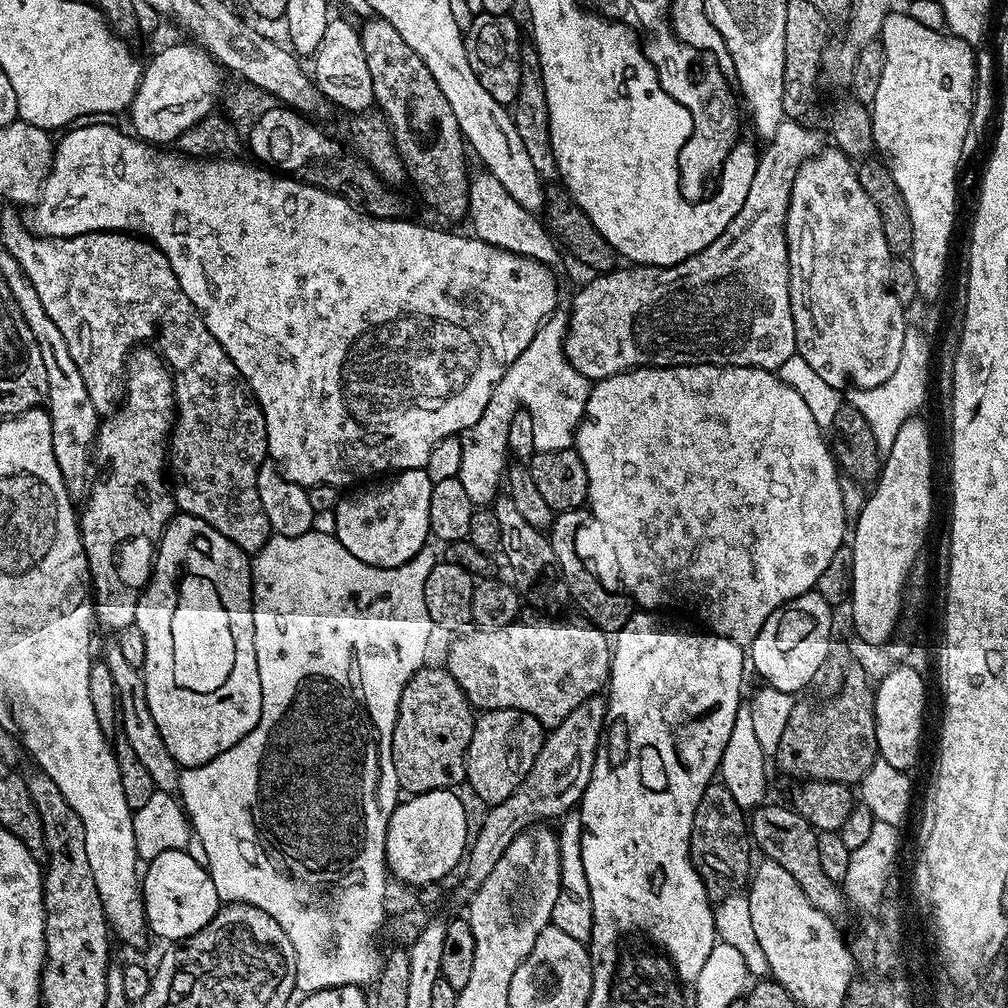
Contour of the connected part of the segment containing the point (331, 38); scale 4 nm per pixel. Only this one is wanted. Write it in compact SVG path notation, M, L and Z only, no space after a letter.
M329 19L322 42L314 55L316 72L314 79L320 93L328 99L329 105L345 108L352 114L364 114L374 104L374 90L370 82L370 66L366 66L366 54L362 50L362 42L357 27L346 20Z

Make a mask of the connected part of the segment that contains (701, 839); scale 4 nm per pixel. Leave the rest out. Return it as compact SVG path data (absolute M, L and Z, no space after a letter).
M722 782L708 784L703 791L702 801L695 811L688 848L692 866L699 874L710 900L722 901L747 885L752 873L750 830L744 810Z

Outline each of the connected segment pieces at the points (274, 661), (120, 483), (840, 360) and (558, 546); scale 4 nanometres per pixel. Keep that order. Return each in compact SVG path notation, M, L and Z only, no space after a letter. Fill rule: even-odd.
M313 530L297 536L269 536L266 546L262 546L262 550L255 553L251 561L254 654L258 658L258 682L262 682L262 714L258 718L258 726L254 726L246 738L230 746L230 750L218 754L218 758L196 768L184 768L180 774L178 799L188 813L193 833L202 840L209 859L207 870L214 882L214 890L218 890L218 898L224 904L252 904L258 910L270 914L270 918L282 926L296 951L296 987L304 994L317 991L318 984L320 988L337 988L347 984L368 986L380 974L382 952L376 949L375 932L379 930L380 923L384 924L386 920L384 899L388 896L390 881L386 856L387 824L398 803L396 795L400 796L402 792L392 757L394 722L406 682L410 682L412 675L425 667L428 639L433 632L431 627L400 628L400 592L416 592L417 597L424 597L426 578L430 578L430 570L434 570L437 562L435 550L432 546L425 546L413 560L402 566L375 568L354 558L346 546L334 542L331 531ZM347 740L352 740L352 772L344 772L344 756L340 753L340 747ZM331 788L336 788L336 820L326 821L324 836L320 836L320 803L324 800L323 792Z
M152 346L133 348L126 357L126 391L123 393L122 403L99 425L95 447L98 454L100 450L100 473L95 473L86 493L88 505L84 512L82 508L78 516L80 537L91 572L94 614L99 623L101 620L114 632L136 622L136 604L150 579L160 538L174 515L174 496L170 488L168 492L164 485L164 460L166 464L166 441L172 431L175 406L172 373L163 356Z
M835 146L821 147L817 156L811 156L798 170L794 178L794 186L790 192L790 206L786 214L786 242L788 243L788 265L790 266L790 306L792 307L792 317L794 318L794 330L796 331L796 351L806 362L810 362L810 367L814 369L814 374L822 377L822 382L834 386L837 390L844 388L873 388L882 386L898 370L898 362L902 358L902 338L906 321L904 314L906 308L899 304L892 289L891 266L894 259L891 250L886 246L886 234L882 234L882 218L878 218L878 210L874 207L874 202L870 202L866 190L862 190L862 182L858 182L856 173L857 165L854 161L840 151Z
M584 508L559 513L553 519L552 527L547 529L546 535L560 564L561 577L569 588L570 596L574 598L574 604L576 602L577 606L585 612L583 615L604 633L615 634L620 632L622 626L626 626L626 622L632 617L634 604L623 591L608 592L607 586L602 581L596 580L595 574L580 561L580 552L576 549L576 535L579 534L580 527L586 522L589 523L589 520L589 513Z

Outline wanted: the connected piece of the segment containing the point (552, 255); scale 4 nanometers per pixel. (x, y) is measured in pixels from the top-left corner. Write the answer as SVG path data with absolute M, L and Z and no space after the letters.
M483 170L477 172L477 176L475 173L468 182L467 215L467 219L472 220L471 231L476 239L519 256L529 256L531 260L541 260L549 266L555 265L557 241L547 227L533 213L518 206L518 202L506 194L506 186L502 186L498 178Z

